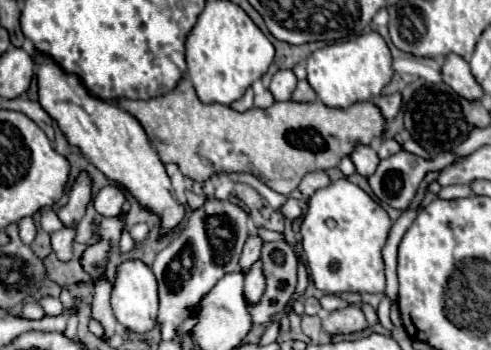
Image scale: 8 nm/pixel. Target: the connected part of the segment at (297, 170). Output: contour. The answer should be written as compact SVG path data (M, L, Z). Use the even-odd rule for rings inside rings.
M185 78L177 84L175 90L171 90L161 98L149 98L149 100L121 98L117 104L139 120L139 124L145 128L151 140L151 146L161 156L163 164L167 162L179 164L181 172L191 180L205 182L221 172L225 174L249 172L279 194L293 192L307 172L335 168L341 162L341 158L351 154L353 146L371 144L373 138L381 136L387 124L379 106L373 102L357 102L357 106L349 106L349 110L333 110L319 100L309 104L297 104L289 100L289 102L275 102L269 110L251 108L241 114L223 104L203 104L195 94L193 84Z

